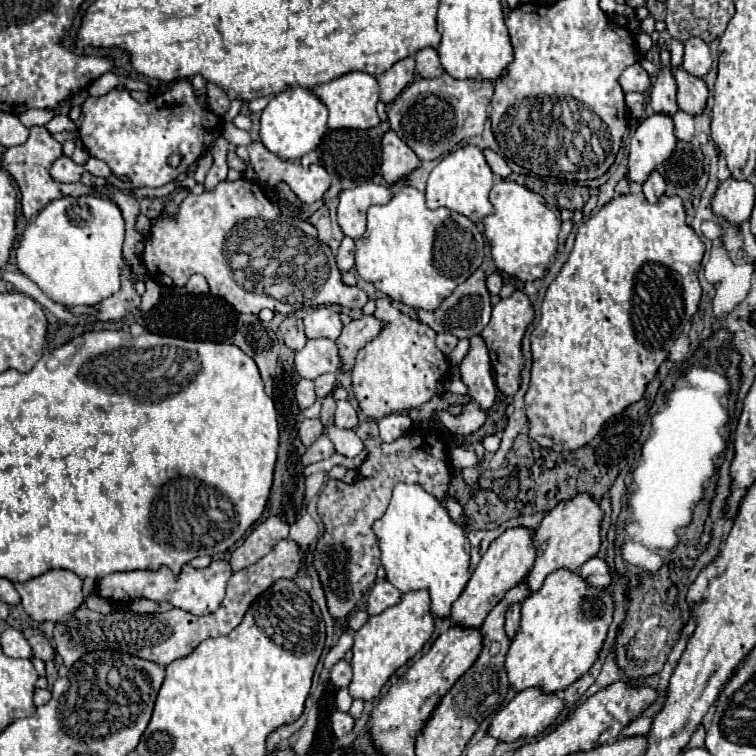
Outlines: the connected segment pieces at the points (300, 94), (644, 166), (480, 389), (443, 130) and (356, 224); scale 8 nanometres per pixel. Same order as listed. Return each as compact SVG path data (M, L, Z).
M291 86L279 92L261 114L261 142L263 146L285 160L299 160L307 152L315 150L327 132L327 106L309 90Z
M653 114L639 124L631 138L627 180L643 184L675 150L673 120L665 114Z
M481 334L469 338L471 348L461 362L461 378L469 386L469 396L483 408L489 410L497 396L497 386L491 374L491 360L487 344Z
M449 74L433 80L417 80L409 84L391 104L391 130L421 158L437 160L459 146L465 138L483 132L489 116L493 82L489 80L453 80Z
M359 182L353 188L341 190L337 206L337 222L345 236L357 240L365 232L365 212L373 204L387 204L391 190L385 184Z

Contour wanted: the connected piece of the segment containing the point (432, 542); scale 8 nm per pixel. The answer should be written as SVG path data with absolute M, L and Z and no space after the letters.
M399 482L393 488L385 514L373 524L373 532L379 538L381 566L387 572L387 580L401 594L427 588L431 594L431 612L447 618L451 604L459 598L469 582L471 550L465 530L451 520L447 508L421 484Z

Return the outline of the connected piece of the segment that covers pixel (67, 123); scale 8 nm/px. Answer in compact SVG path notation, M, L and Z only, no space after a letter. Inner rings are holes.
M57 114L47 124L49 132L77 132L77 124L69 118L69 114Z

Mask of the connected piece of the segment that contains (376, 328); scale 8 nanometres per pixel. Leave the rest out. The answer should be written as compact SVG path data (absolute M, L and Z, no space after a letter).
M375 314L363 316L361 320L353 320L351 324L347 324L343 328L341 336L337 338L337 344L339 344L339 356L343 358L345 372L349 372L353 368L353 360L355 360L357 352L363 346L367 346L373 338L377 338L383 328L385 328L385 322L379 320Z

